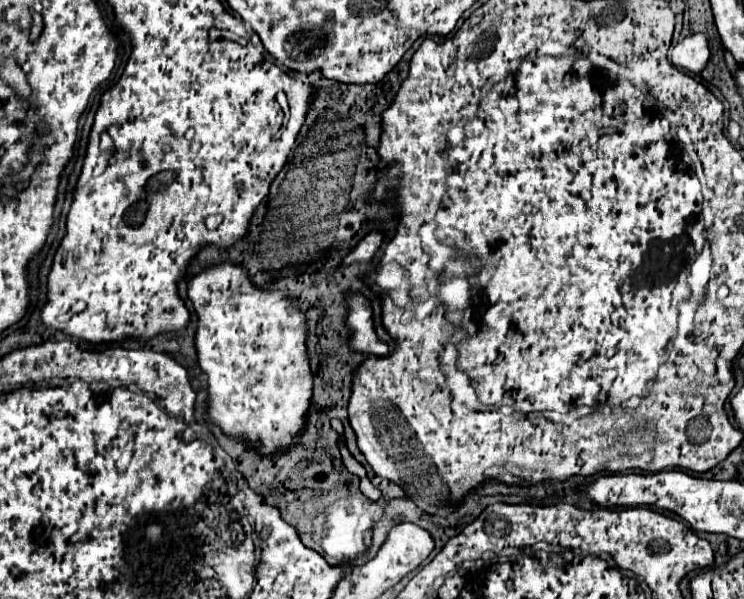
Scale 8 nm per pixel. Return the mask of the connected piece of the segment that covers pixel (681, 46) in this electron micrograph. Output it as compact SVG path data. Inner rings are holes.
M691 34L677 42L671 54L673 66L679 70L701 72L709 60L709 40L705 34Z

